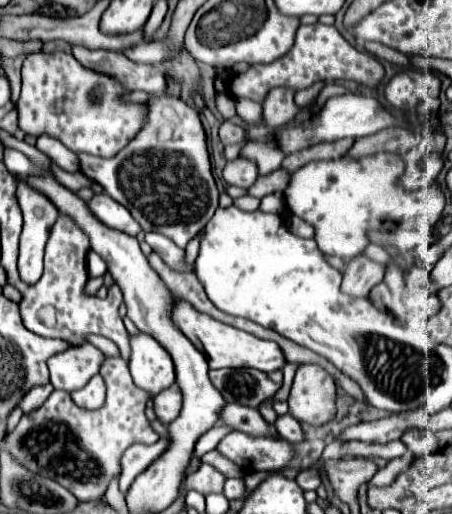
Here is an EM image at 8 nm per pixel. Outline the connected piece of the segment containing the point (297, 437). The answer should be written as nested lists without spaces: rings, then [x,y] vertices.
[[[283,414],[279,416],[279,434],[291,442],[301,442],[303,440],[303,430],[299,426],[299,422],[291,416],[291,414]]]

